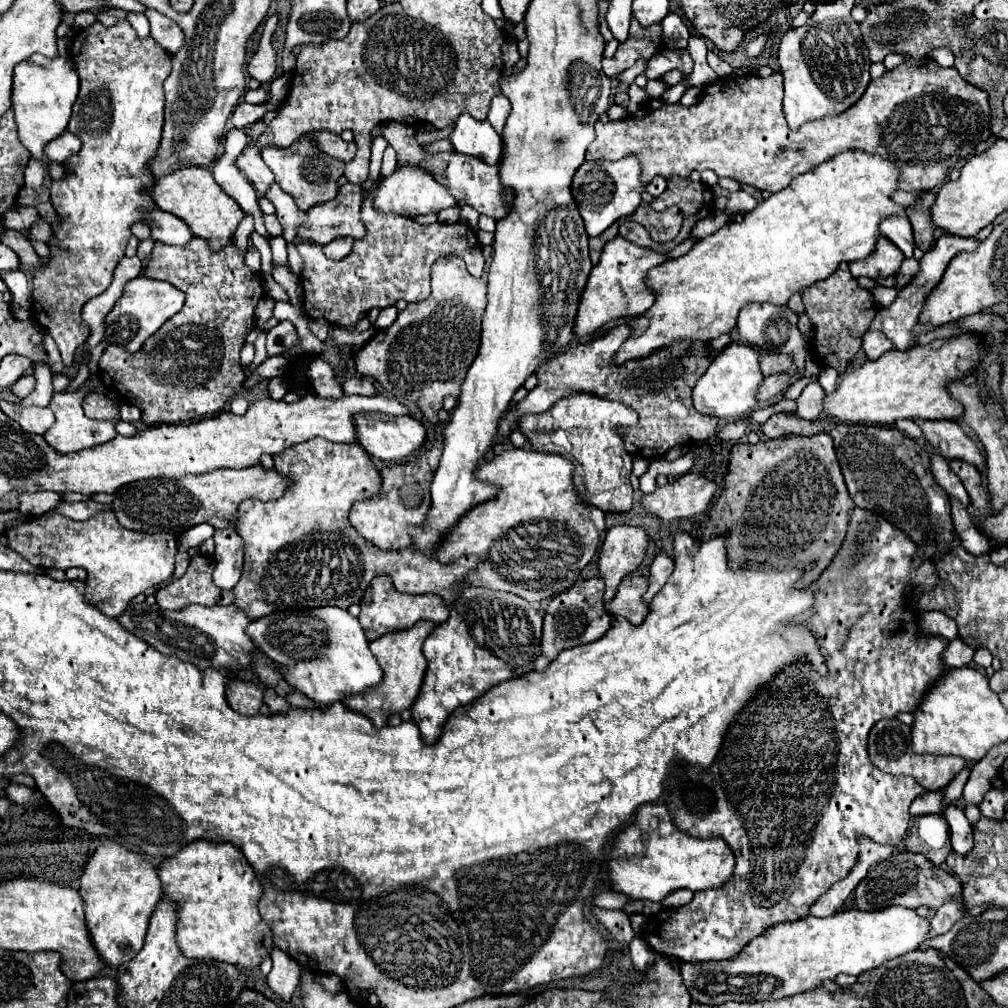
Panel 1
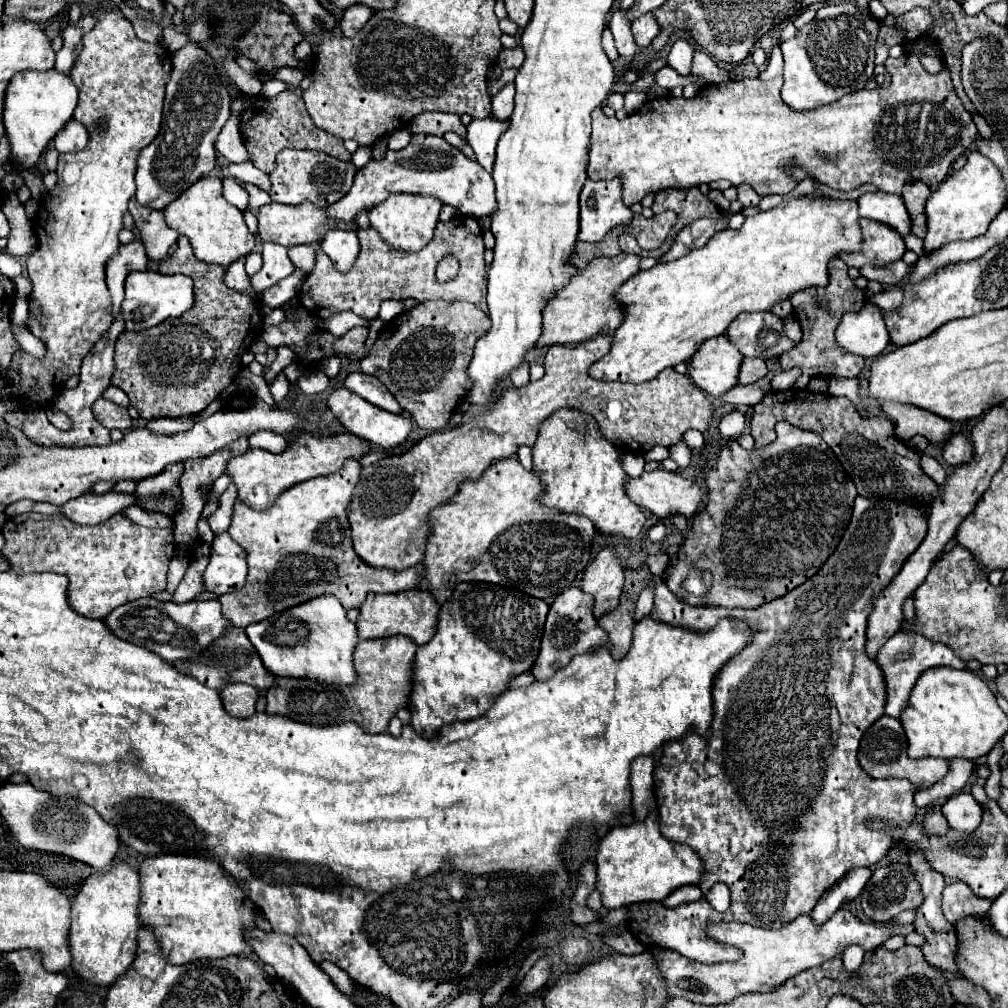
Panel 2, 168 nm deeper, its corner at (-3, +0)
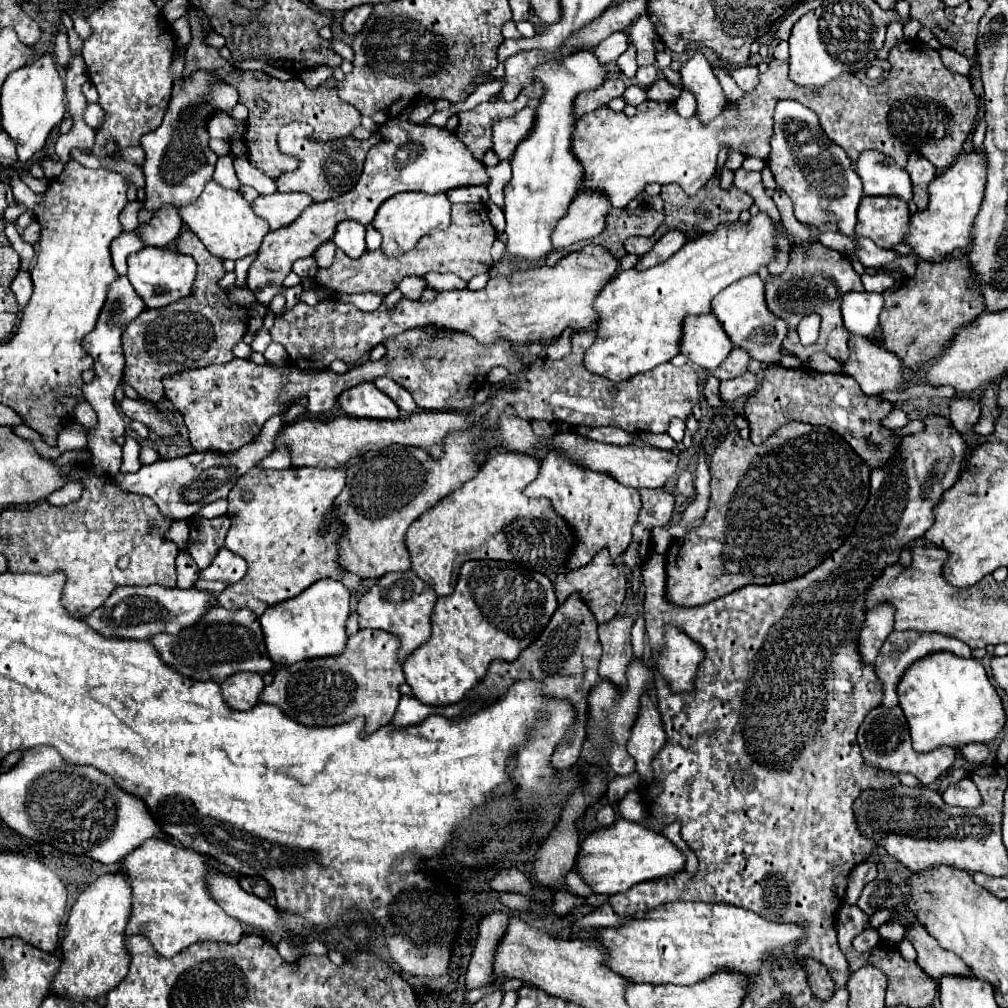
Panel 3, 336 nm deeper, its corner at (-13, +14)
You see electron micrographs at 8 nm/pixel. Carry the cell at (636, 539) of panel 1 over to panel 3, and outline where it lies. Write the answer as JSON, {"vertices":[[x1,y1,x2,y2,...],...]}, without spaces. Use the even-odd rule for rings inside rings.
{"vertices":[[602,550,590,564,586,564,584,568,578,570,570,570,566,574,558,574,556,582,554,582,554,592,558,598,558,604,564,604,564,600,572,594,578,594,584,602,588,602,594,618,598,620,598,624,602,622,610,622,610,618,614,618,624,602,626,596,626,576,622,572,618,572,618,568,610,562,608,550]]}

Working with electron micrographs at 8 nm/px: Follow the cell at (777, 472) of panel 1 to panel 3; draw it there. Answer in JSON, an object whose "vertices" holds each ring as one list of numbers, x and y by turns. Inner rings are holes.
{"vertices":[[788,422,760,446,752,444,750,440,742,440,738,432,728,434,710,458,710,474,712,474,712,482,710,482,712,498,710,498,710,506,702,524,688,530,682,538,674,538,666,554,666,592,670,594,670,602,674,602,676,606,700,606,716,598,722,598,748,584,778,584,778,582,788,582,798,576,804,576,806,572,822,564,850,536,850,530,854,528,856,518,864,510,868,502,868,492,870,492,870,466,866,466,866,462,862,462,862,458,858,458,858,454,854,454,854,450,830,428,810,426,802,422]]}

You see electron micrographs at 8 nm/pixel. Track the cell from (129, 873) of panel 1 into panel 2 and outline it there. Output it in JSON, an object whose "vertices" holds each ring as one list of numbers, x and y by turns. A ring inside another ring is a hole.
{"vertices":[[118,860,110,870,86,878,72,904,72,926,68,938,72,946,72,968,80,978,98,986,110,986,128,970,138,948,138,906,140,876,128,862]]}

